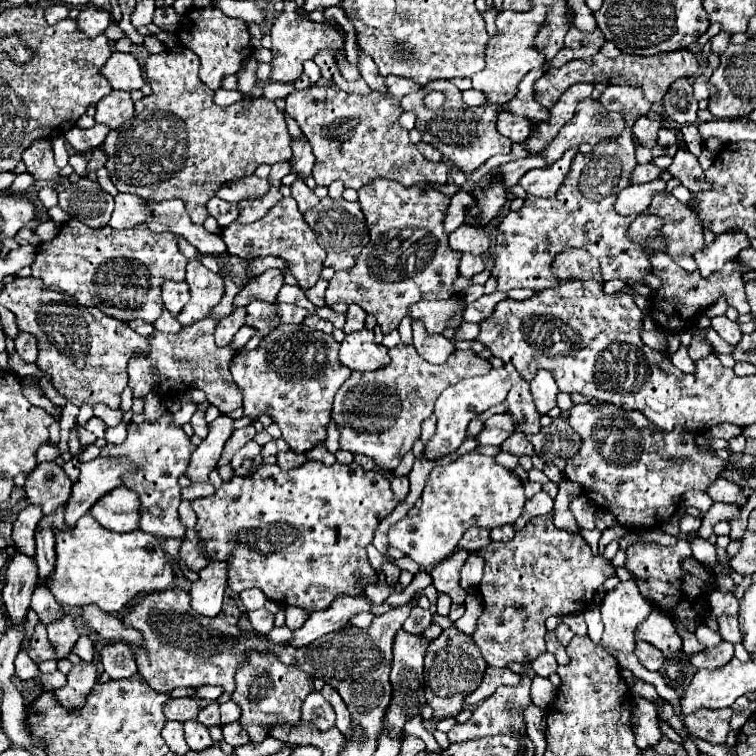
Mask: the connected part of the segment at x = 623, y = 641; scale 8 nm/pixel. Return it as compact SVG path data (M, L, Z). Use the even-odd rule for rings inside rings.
M620 581L606 593L600 613L604 623L602 645L624 653L634 651L634 631L650 615L652 605L640 595L634 581Z

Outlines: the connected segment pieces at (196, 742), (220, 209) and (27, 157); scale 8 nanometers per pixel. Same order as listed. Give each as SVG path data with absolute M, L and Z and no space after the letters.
M194 719L184 723L184 733L186 733L186 743L190 745L192 751L202 751L202 749L212 745L208 729L202 723L194 721Z
M212 197L208 201L206 209L208 209L210 217L214 217L218 221L218 227L228 225L226 229L222 229L222 235L224 235L224 243L226 243L230 255L236 255L242 259L254 259L254 257L264 257L264 255L280 257L292 265L292 275L296 277L298 287L302 287L302 291L306 291L320 279L326 251L316 243L316 235L304 223L302 215L298 213L298 205L290 203L290 201L294 201L294 199L284 197L276 207L270 209L270 213L266 217L262 217L260 221L256 221L252 225L242 225L242 223L234 221L240 215L238 205L222 201L220 197Z
M48 139L34 141L34 145L30 145L26 149L26 153L22 153L22 161L26 165L26 173L30 173L36 181L58 179L62 183L68 183L68 179L60 179L58 177L58 171L60 169L54 165L52 143Z

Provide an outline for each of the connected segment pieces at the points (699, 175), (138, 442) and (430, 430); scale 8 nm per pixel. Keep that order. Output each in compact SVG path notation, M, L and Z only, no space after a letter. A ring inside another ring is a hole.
M678 149L678 153L674 155L668 171L672 173L672 177L680 179L682 185L692 193L700 193L700 191L710 189L698 159L688 149Z
M164 413L160 419L154 423L144 421L140 425L130 423L128 427L128 437L120 445L106 445L102 449L102 455L106 457L130 457L136 465L138 471L130 473L124 477L124 485L132 491L138 493L142 501L140 509L140 531L150 533L158 539L168 539L176 537L182 539L186 533L186 527L178 519L178 505L180 505L180 485L178 477L182 477L188 469L190 455L196 449L196 445L190 443L182 427L174 425L172 413Z
M434 414L430 415L430 417L428 417L422 422L420 439L423 443L426 443L435 433L436 423L437 418Z

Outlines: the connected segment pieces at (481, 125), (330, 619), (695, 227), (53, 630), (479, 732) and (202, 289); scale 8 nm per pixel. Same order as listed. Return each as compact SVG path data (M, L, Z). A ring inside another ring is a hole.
M416 91L402 99L404 111L416 111L416 129L422 135L422 141L436 147L454 167L464 171L466 175L476 171L482 163L486 163L490 157L498 153L510 153L512 141L506 139L496 131L496 117L498 117L498 105L484 105L484 107L468 107L464 109L426 109L424 97L428 91Z
M338 597L328 609L314 611L300 629L292 631L292 637L286 643L294 647L306 647L308 643L326 633L340 631L342 627L346 627L348 617L368 611L370 607L372 605L366 601L366 597Z
M658 193L648 213L664 217L662 233L666 235L668 241L668 255L684 271L692 273L696 269L694 253L704 247L704 235L702 235L704 229L698 217L670 193ZM662 201L666 201L666 205Z
M64 615L62 621L48 625L48 641L54 647L58 659L66 657L72 651L74 643L78 641L78 637L80 635L78 635L78 631L74 627L74 621L68 615Z
M522 673L520 685L498 689L498 691L494 693L494 697L488 697L482 705L478 705L478 709L474 709L472 717L470 717L466 723L454 725L454 727L450 729L450 733L448 733L450 743L474 739L474 737L498 735L498 733L506 733L506 735L512 735L512 737L516 737L516 739L522 739L522 737L526 735L526 723L524 723L524 717L522 717L522 709L532 703L532 699L530 699L530 683L532 683L532 679Z
M190 261L186 267L187 284L194 291L194 299L178 315L182 325L192 325L204 317L208 317L210 309L220 303L224 295L224 279L216 273L210 273L200 261Z

